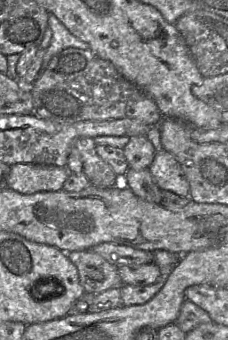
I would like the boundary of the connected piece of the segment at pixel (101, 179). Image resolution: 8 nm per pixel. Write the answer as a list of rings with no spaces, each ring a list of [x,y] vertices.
[[[77,138],[71,146],[66,168],[72,174],[86,176],[91,185],[98,188],[117,186],[121,178],[97,154],[95,147],[94,138]]]

